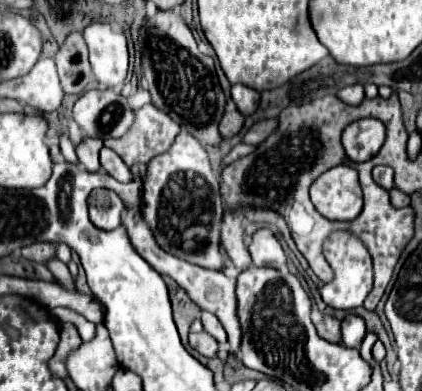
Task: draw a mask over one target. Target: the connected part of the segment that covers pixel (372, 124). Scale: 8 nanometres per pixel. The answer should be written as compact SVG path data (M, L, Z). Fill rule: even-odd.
M359 119L343 131L343 147L351 161L367 161L385 141L385 125L379 119Z

